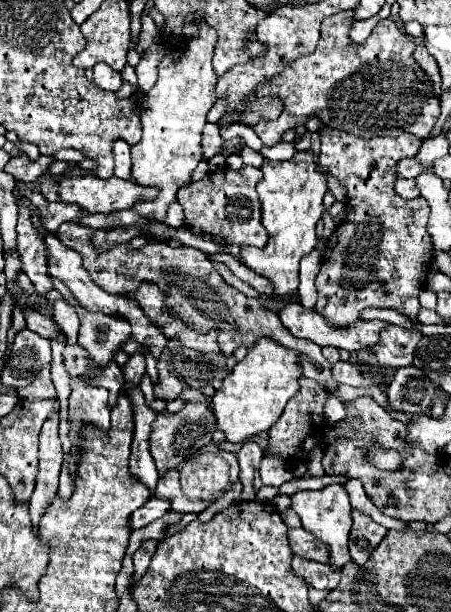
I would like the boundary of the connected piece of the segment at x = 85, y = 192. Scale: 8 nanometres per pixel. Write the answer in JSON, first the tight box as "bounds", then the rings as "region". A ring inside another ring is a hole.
{"bounds":[57,176,155,212],"region":[[[97,176],[63,178],[57,182],[59,202],[75,202],[87,212],[113,212],[131,208],[139,198],[155,198],[155,188],[141,188],[133,180],[111,176],[107,180]]]}

